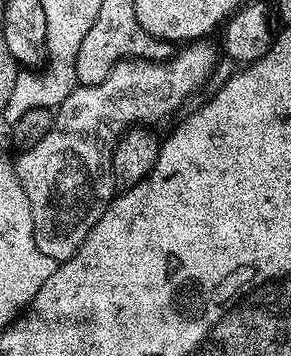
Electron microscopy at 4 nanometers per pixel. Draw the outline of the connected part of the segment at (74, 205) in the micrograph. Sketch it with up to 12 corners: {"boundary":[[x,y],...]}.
{"boundary":[[210,40],[75,86],[17,155],[36,248],[78,251],[116,197],[112,156],[209,80]]}

